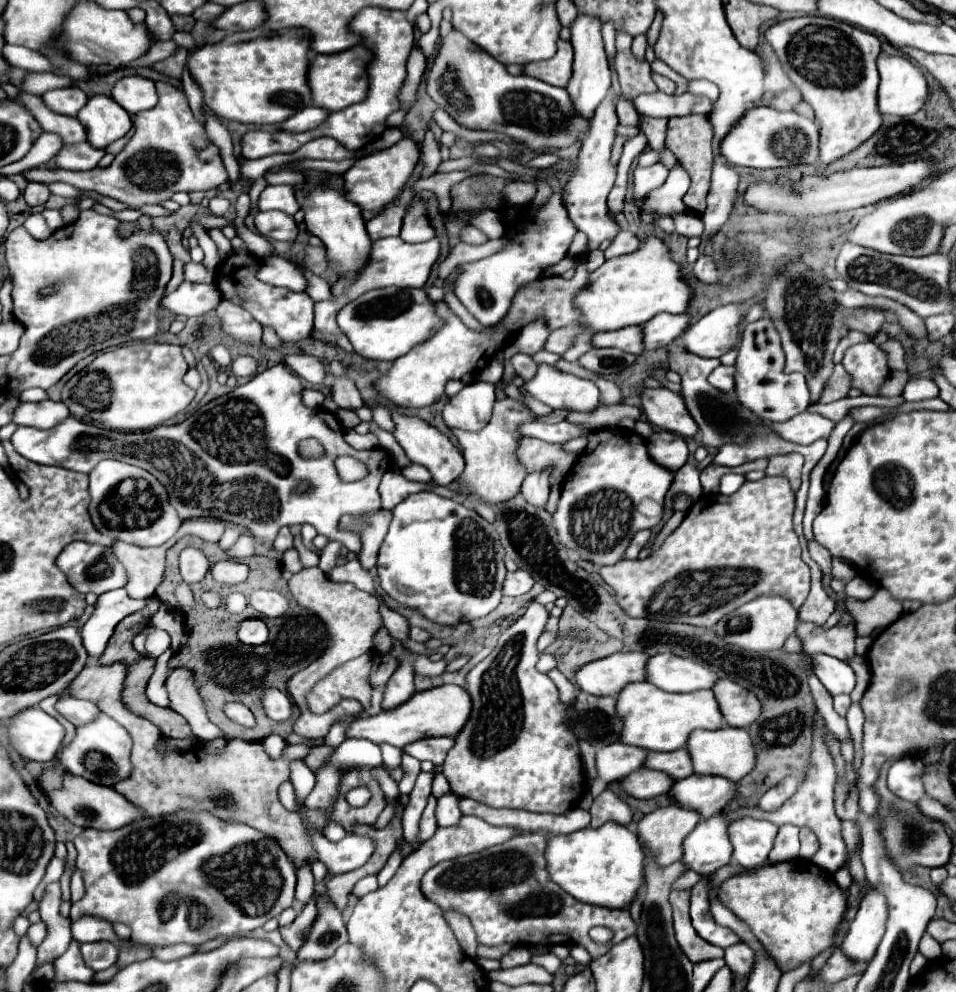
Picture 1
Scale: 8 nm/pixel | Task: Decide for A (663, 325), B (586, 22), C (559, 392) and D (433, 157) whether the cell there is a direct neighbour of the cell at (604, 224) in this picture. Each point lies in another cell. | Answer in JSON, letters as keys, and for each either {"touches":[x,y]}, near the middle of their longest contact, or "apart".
{"A":"apart","B":{"touches":[600,101]},"C":"apart","D":"apart"}

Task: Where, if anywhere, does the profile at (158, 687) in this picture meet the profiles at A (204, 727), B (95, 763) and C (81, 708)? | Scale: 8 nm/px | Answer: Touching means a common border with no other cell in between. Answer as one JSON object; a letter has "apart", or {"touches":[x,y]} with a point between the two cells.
{"A":{"touches":[166,688]},"B":"apart","C":"apart"}

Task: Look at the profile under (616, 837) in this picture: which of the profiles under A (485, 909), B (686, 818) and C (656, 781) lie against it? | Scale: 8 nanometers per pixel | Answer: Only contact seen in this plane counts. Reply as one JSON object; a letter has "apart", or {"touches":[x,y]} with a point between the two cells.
{"A":{"touches":[567,892]},"B":{"touches":[638,837]},"C":"apart"}

